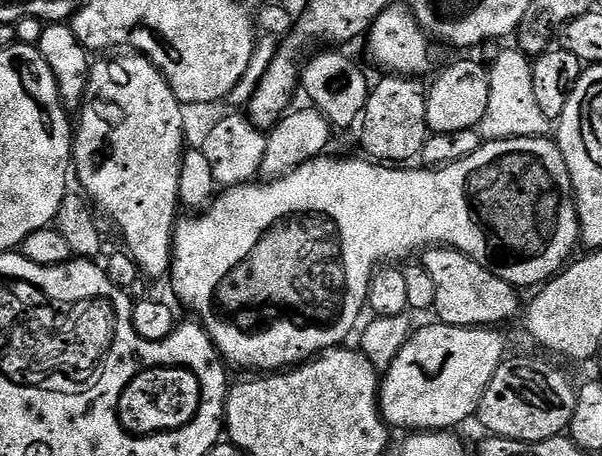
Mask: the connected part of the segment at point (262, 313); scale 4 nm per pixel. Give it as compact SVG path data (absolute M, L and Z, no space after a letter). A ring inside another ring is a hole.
M537 137L535 139L494 139L491 141L484 141L481 142L480 148L477 149L474 153L470 153L470 157L466 157L462 161L454 161L453 163L447 163L445 167L434 167L431 169L419 169L420 171L407 171L409 168L404 165L385 165L379 161L369 161L367 158L359 157L360 159L328 159L329 157L321 157L319 159L311 159L310 161L306 161L302 165L298 165L294 168L293 171L290 172L288 175L282 175L278 179L270 179L264 182L260 181L251 181L241 184L240 186L229 186L227 189L221 190L219 194L213 198L211 204L204 208L203 211L193 214L191 217L192 219L184 219L181 218L179 222L176 224L175 231L172 232L172 266L170 268L170 280L172 279L172 291L174 294L177 295L178 298L181 299L182 302L185 303L186 306L189 307L190 310L193 311L195 318L198 320L201 327L203 327L204 332L208 334L212 338L212 344L216 347L216 350L220 352L225 364L229 368L235 369L235 367L245 367L245 372L248 373L275 373L278 371L283 371L285 369L291 369L297 364L294 360L292 360L292 237L296 239L296 241L302 241L304 245L298 245L298 247L302 247L302 249L310 249L310 253L314 255L314 251L318 251L320 253L320 259L322 259L322 253L324 253L324 269L322 269L322 265L318 267L320 269L320 275L326 275L328 279L332 277L332 279L336 279L338 283L338 289L340 289L340 293L344 293L344 297L346 297L346 311L342 309L342 315L338 317L338 321L334 323L334 325L330 325L330 327L326 327L326 331L324 333L318 333L318 347L296 347L296 351L312 351L314 353L308 353L308 359L306 357L300 357L300 364L308 362L309 359L315 359L318 355L323 355L324 350L322 349L322 345L331 345L333 349L339 348L341 346L340 343L343 341L344 338L347 337L348 334L352 335L355 332L355 322L358 318L359 310L362 309L364 304L367 304L368 301L368 286L370 285L370 281L372 280L374 272L383 264L385 261L400 261L396 259L404 259L407 260L409 257L407 255L412 255L415 253L416 250L419 252L421 249L427 249L429 247L452 247L455 251L461 251L463 255L466 257L470 257L474 261L478 261L478 265L482 265L486 270L490 273L494 273L494 277L502 277L502 281L506 281L509 283L510 286L515 287L517 289L523 289L523 287L532 287L531 289L539 288L541 285L548 282L549 279L557 276L560 274L562 268L573 258L572 250L575 247L578 247L580 243L580 218L578 217L578 213L576 212L576 196L572 189L572 178L570 177L570 173L568 172L568 166L566 165L566 161L562 157L562 153L560 152L559 146L551 138L548 137Z

